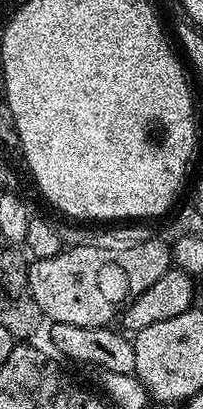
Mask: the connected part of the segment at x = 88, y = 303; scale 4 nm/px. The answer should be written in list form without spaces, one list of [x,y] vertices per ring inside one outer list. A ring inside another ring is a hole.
[[[147,238],[144,242],[135,242],[132,246],[123,246],[120,250],[110,250],[107,246],[75,246],[72,250],[60,249],[57,256],[36,258],[28,265],[27,279],[29,292],[33,292],[33,300],[37,300],[37,308],[44,319],[61,324],[81,324],[81,328],[94,326],[110,327],[111,322],[120,317],[145,288],[150,288],[160,276],[172,269],[173,250],[159,238]]]

